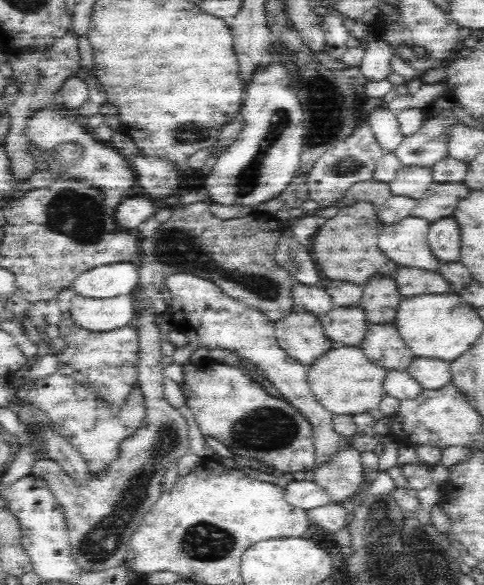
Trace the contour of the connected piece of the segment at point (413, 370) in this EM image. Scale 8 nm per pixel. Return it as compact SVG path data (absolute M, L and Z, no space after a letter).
M414 358L407 367L411 377L419 383L421 390L437 390L450 384L450 362L431 358Z

